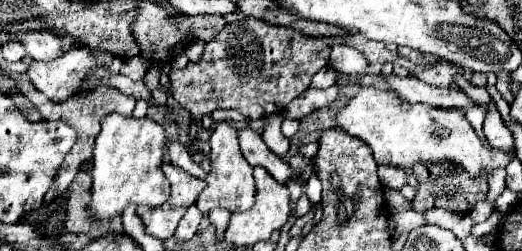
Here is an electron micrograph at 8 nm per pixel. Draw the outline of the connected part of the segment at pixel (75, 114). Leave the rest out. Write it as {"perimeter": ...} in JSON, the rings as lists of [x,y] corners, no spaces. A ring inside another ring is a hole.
{"perimeter":[[[16,81],[18,85],[18,91],[22,95],[26,95],[34,107],[42,113],[44,119],[48,121],[64,121],[68,123],[74,131],[76,131],[76,143],[74,147],[68,151],[68,155],[64,157],[64,163],[58,167],[56,175],[54,175],[54,185],[56,185],[56,195],[60,197],[66,189],[68,189],[68,183],[72,183],[74,179],[74,173],[76,169],[80,167],[80,163],[88,161],[92,157],[92,151],[94,151],[94,139],[100,131],[100,121],[110,115],[110,113],[120,113],[124,117],[132,117],[132,111],[134,111],[134,105],[136,105],[136,99],[134,97],[128,97],[128,95],[122,95],[118,89],[112,89],[112,87],[106,87],[106,85],[100,85],[96,89],[82,89],[78,93],[74,93],[70,99],[66,99],[64,103],[56,103],[56,101],[50,101],[46,95],[42,95],[30,81]]]}

